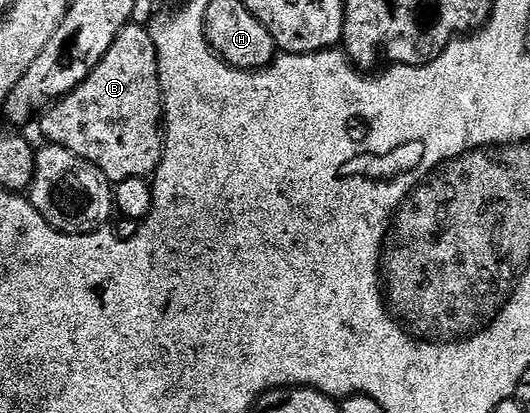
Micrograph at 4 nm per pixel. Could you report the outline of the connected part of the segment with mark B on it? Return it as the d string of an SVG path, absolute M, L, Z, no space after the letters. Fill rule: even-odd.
M128 24L118 33L112 48L108 48L102 57L102 63L72 93L63 95L41 115L42 130L53 145L63 146L76 156L87 158L114 184L130 177L146 178L153 175L162 163L164 149L164 99L162 74L158 70L158 49L153 33L147 27L145 30L142 26L134 25Z

